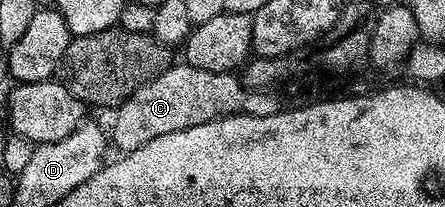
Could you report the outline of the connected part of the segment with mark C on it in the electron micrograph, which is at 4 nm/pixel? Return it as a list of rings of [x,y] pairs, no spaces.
[[[187,64],[169,65],[154,80],[139,86],[120,103],[115,111],[116,119],[110,126],[110,138],[120,152],[136,150],[158,136],[178,132],[182,128],[194,128],[215,118],[227,118],[230,114],[257,114],[270,116],[282,109],[280,98],[271,89],[249,90],[232,72],[206,72]]]

